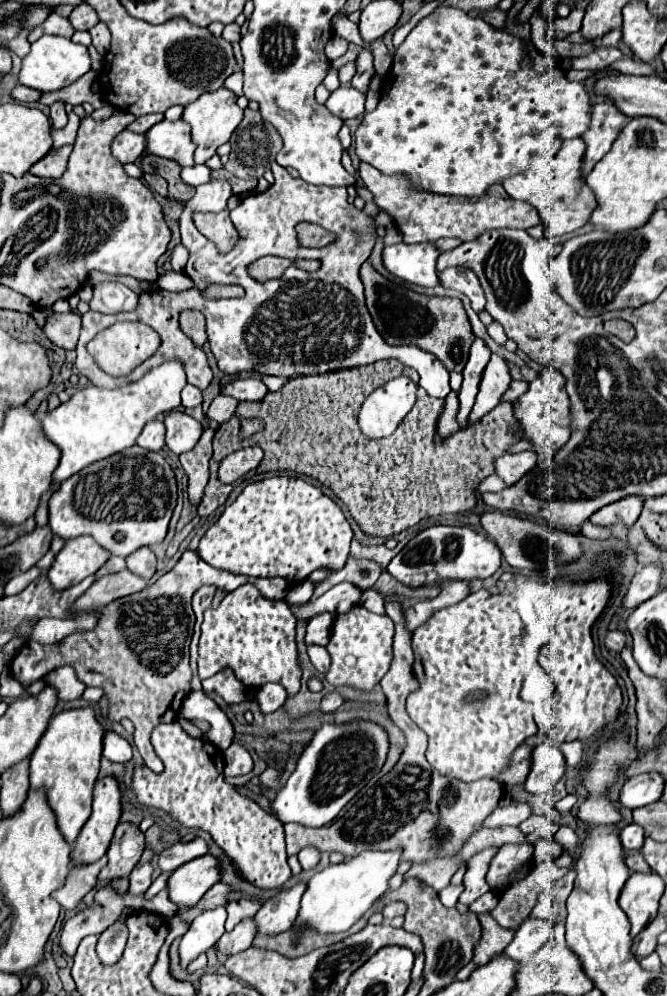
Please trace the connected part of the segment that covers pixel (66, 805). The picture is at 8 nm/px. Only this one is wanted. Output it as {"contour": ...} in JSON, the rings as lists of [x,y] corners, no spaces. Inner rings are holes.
{"contour":[[[92,707],[70,709],[54,715],[38,747],[30,757],[30,787],[46,789],[48,805],[56,813],[58,829],[68,843],[74,843],[90,817],[92,789],[100,771],[104,727],[98,723]]]}

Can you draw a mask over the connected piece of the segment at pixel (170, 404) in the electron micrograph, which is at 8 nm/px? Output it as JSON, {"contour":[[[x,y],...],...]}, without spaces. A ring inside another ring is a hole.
{"contour":[[[170,359],[126,387],[104,389],[86,385],[74,393],[70,401],[62,403],[42,419],[44,433],[62,449],[60,465],[54,471],[54,481],[62,483],[80,469],[132,447],[148,421],[154,421],[158,413],[170,413],[180,405],[180,391],[184,385],[186,375],[182,363],[178,359]]]}

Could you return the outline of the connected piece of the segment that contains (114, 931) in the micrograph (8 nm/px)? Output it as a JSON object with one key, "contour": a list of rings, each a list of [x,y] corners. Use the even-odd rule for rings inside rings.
{"contour":[[[124,911],[120,921],[116,921],[112,927],[108,927],[108,931],[104,931],[100,935],[96,951],[98,951],[98,957],[104,965],[116,963],[116,959],[120,959],[120,955],[124,951],[124,945],[128,939],[128,929],[124,927],[124,919],[128,913],[132,913],[132,911]]]}

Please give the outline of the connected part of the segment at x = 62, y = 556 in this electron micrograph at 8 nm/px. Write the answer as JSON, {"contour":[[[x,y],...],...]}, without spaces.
{"contour":[[[92,537],[68,539],[48,571],[50,583],[58,591],[72,587],[84,577],[94,575],[108,561],[108,557],[110,553],[104,551]]]}

